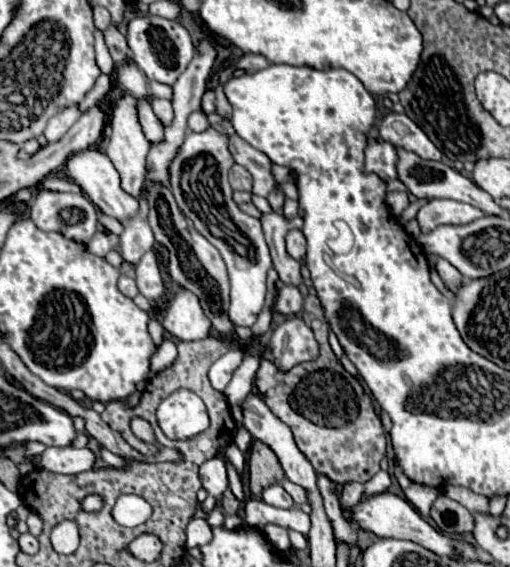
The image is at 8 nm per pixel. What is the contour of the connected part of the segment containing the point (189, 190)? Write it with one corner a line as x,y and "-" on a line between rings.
213,127
205,133
189,131
169,165
169,181
179,209
193,221
195,229
213,247
217,247
225,261
231,283
229,321
233,323
233,327
253,327
265,303
265,279
267,269
271,267
271,257
259,219
243,213
233,201
233,189
227,179
233,163
235,161
233,157
229,157
225,135
217,133

